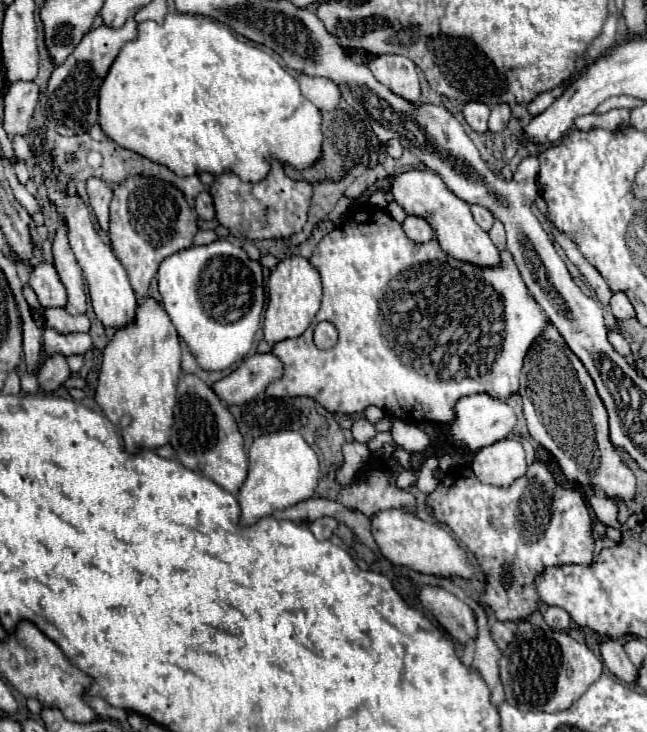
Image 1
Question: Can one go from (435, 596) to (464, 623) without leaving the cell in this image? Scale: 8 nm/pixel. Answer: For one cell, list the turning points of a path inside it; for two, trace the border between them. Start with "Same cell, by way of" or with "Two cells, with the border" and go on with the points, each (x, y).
Same cell, by way of (451, 606)

